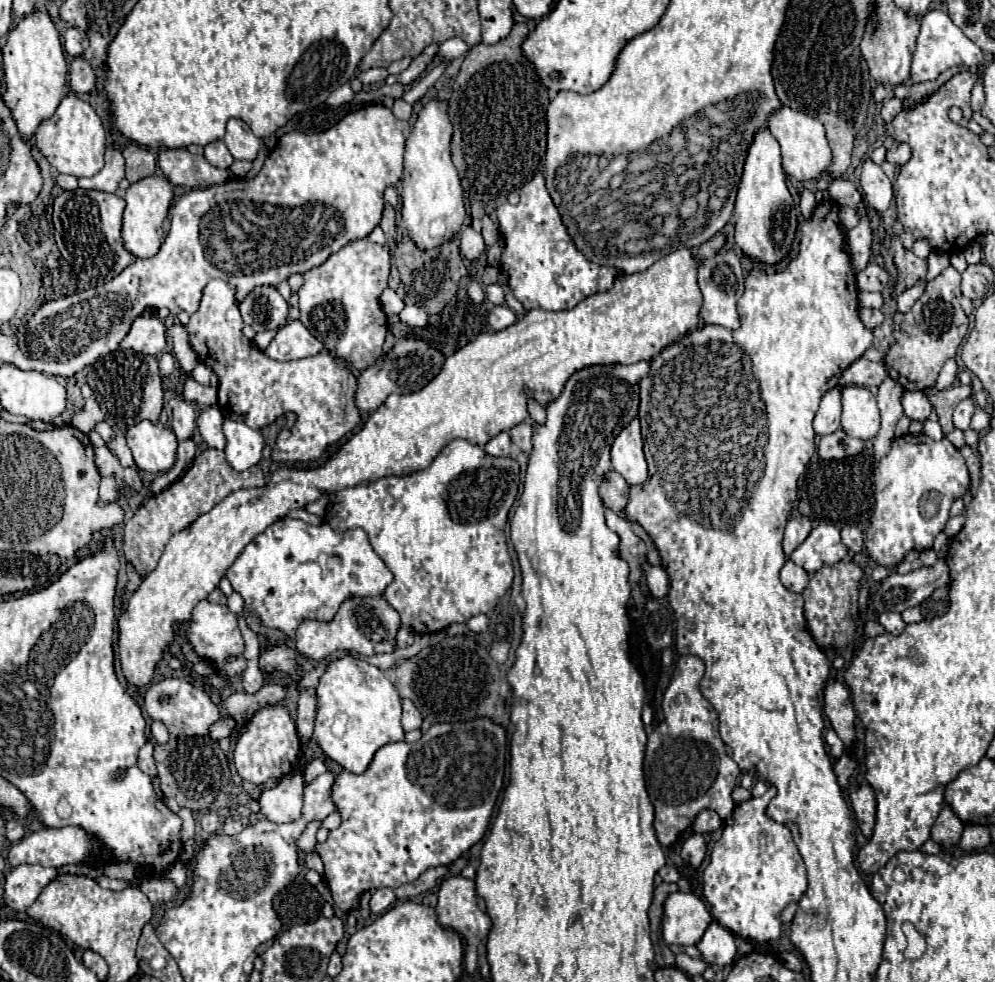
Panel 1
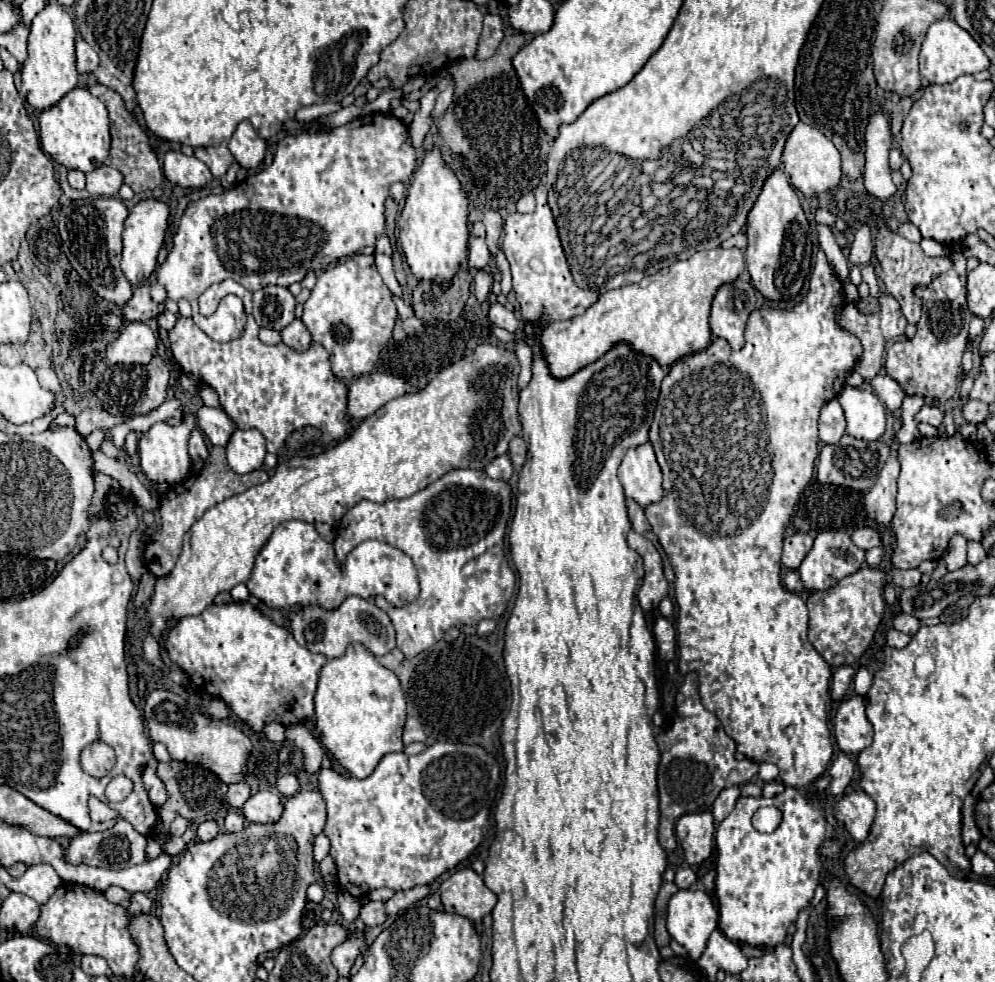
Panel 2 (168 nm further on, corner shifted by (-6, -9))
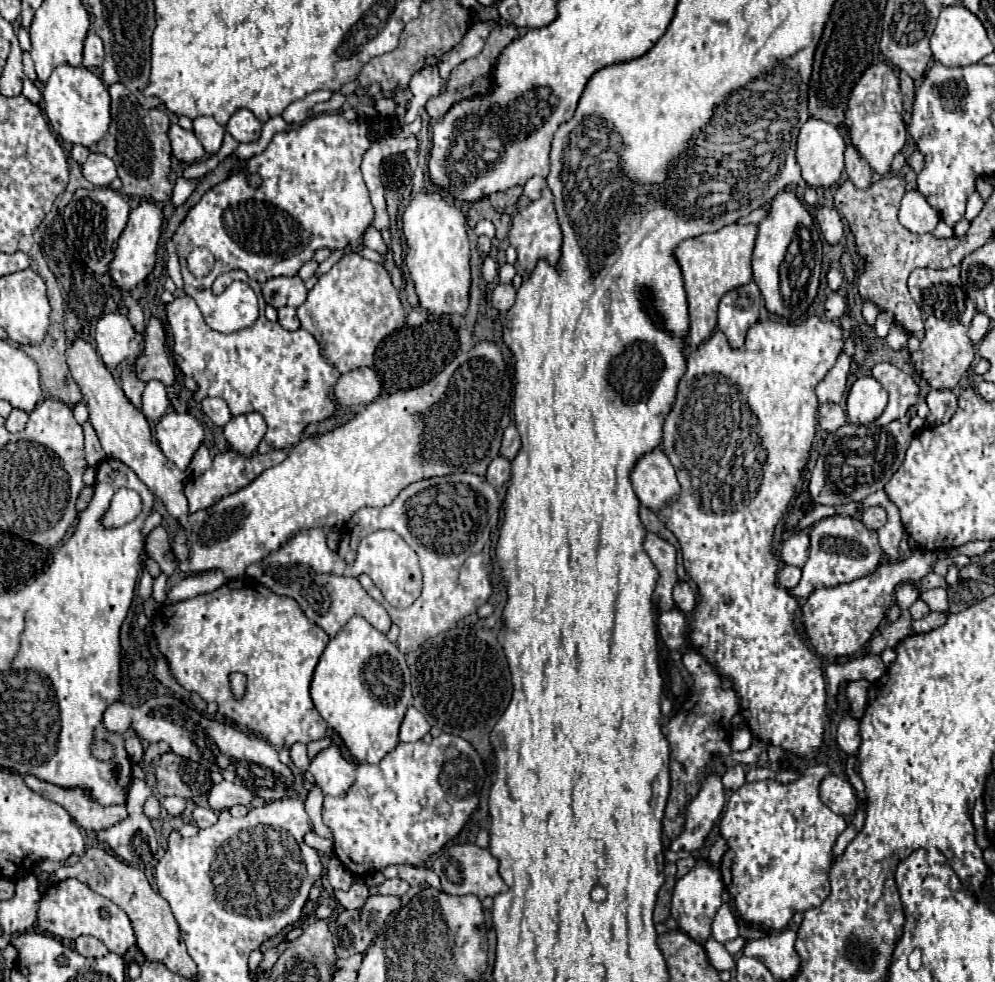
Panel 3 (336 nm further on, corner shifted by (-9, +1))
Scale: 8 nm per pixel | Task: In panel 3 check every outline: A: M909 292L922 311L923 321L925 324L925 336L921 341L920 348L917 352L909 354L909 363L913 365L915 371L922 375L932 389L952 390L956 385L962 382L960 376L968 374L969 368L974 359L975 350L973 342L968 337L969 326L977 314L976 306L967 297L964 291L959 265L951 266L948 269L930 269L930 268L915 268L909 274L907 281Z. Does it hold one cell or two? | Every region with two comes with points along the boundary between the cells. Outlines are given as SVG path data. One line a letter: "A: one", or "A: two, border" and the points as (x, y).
A: one

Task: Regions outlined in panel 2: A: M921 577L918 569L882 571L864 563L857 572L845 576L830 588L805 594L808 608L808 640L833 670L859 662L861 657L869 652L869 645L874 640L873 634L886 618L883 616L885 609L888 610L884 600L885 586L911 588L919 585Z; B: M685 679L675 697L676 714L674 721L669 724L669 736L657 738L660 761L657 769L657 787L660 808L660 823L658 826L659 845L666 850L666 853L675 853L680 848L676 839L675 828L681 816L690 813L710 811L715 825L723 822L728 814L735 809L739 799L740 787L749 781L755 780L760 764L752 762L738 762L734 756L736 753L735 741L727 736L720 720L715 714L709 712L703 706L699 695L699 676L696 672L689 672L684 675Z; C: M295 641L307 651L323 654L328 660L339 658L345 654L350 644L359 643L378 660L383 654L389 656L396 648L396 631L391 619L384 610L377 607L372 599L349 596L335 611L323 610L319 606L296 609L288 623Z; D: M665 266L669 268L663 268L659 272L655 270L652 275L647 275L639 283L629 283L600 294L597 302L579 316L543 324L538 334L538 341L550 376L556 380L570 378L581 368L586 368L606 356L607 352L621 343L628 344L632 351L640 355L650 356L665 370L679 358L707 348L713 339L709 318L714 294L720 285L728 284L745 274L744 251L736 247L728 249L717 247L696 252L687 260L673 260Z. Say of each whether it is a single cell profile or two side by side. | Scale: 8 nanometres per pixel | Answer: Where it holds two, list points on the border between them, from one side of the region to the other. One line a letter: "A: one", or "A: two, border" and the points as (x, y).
A: one
B: two, border (739, 787), (727, 787), (714, 800), (710, 810)
C: one
D: one

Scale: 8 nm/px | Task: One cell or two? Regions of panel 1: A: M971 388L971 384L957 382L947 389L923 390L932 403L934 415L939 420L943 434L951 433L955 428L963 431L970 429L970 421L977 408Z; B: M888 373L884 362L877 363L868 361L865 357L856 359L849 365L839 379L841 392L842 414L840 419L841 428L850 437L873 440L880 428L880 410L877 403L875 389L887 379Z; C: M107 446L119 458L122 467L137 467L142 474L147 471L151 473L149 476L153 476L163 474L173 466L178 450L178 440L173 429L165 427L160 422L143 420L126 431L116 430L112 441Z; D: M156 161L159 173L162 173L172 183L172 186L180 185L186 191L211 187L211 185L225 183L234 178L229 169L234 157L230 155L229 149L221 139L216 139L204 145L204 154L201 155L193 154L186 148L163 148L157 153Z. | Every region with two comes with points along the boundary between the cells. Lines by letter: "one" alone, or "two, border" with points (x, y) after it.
A: two, border (972, 397), (963, 398), (954, 407), (951, 419), (955, 427)
B: two, border (840, 386), (857, 384), (873, 389)
C: two, border (125, 431), (125, 442), (130, 449), (136, 466)
D: two, border (204, 154), (203, 156), (208, 162), (221, 169), (229, 170)

